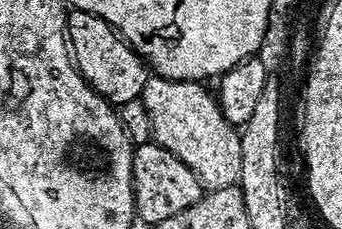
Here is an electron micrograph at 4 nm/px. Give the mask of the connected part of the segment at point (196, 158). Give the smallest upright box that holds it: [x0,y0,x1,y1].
[140,74,242,191]

